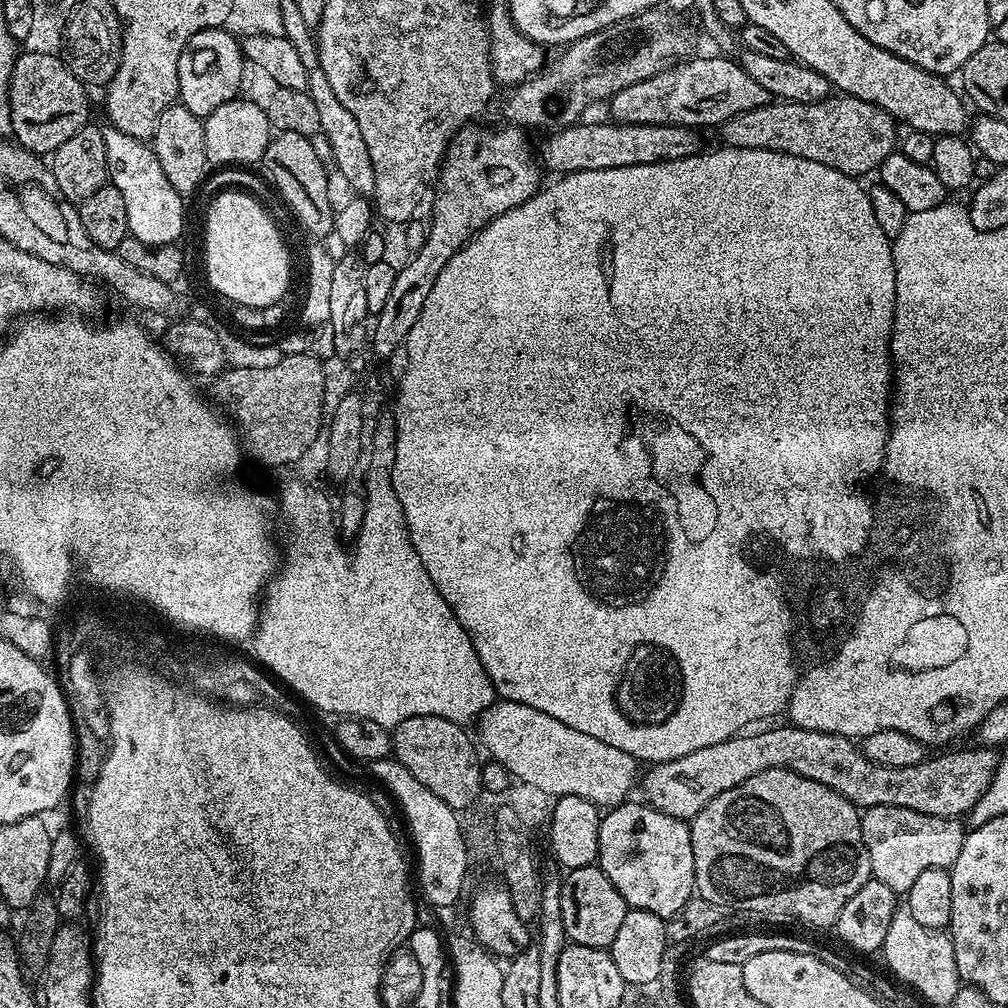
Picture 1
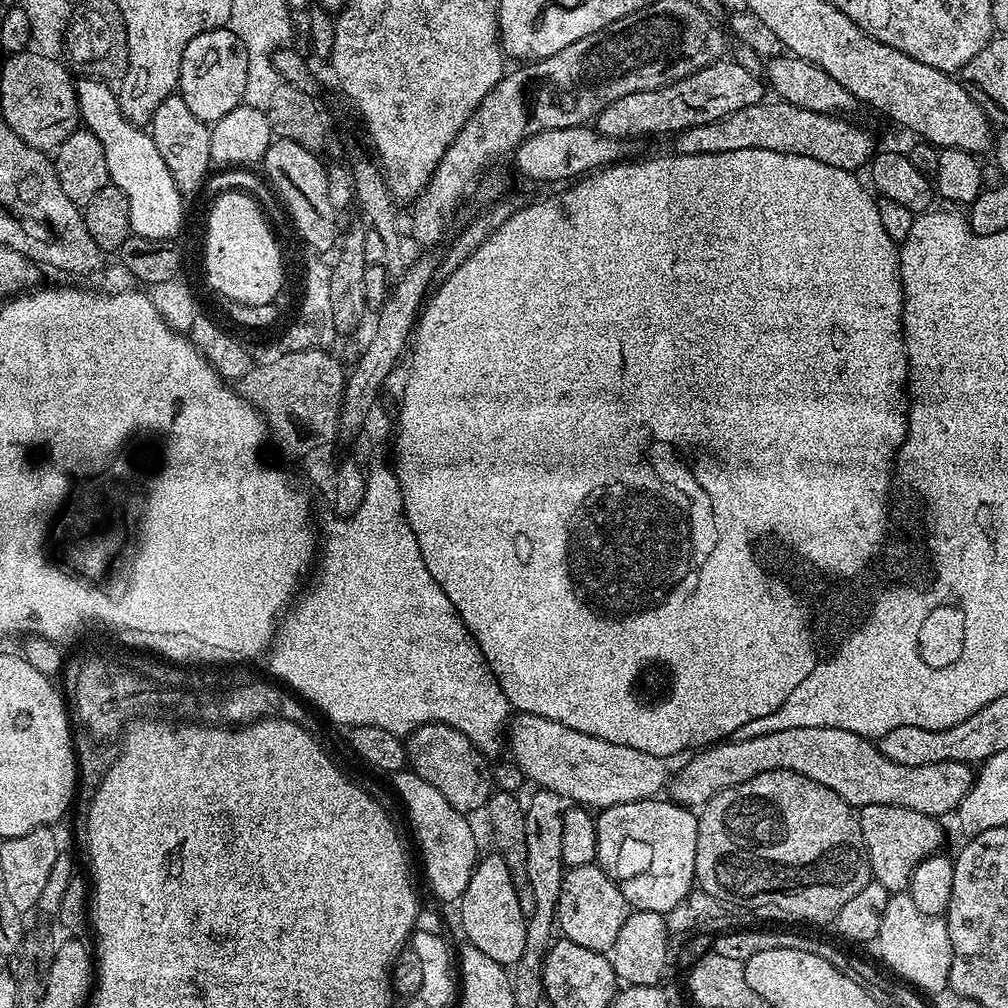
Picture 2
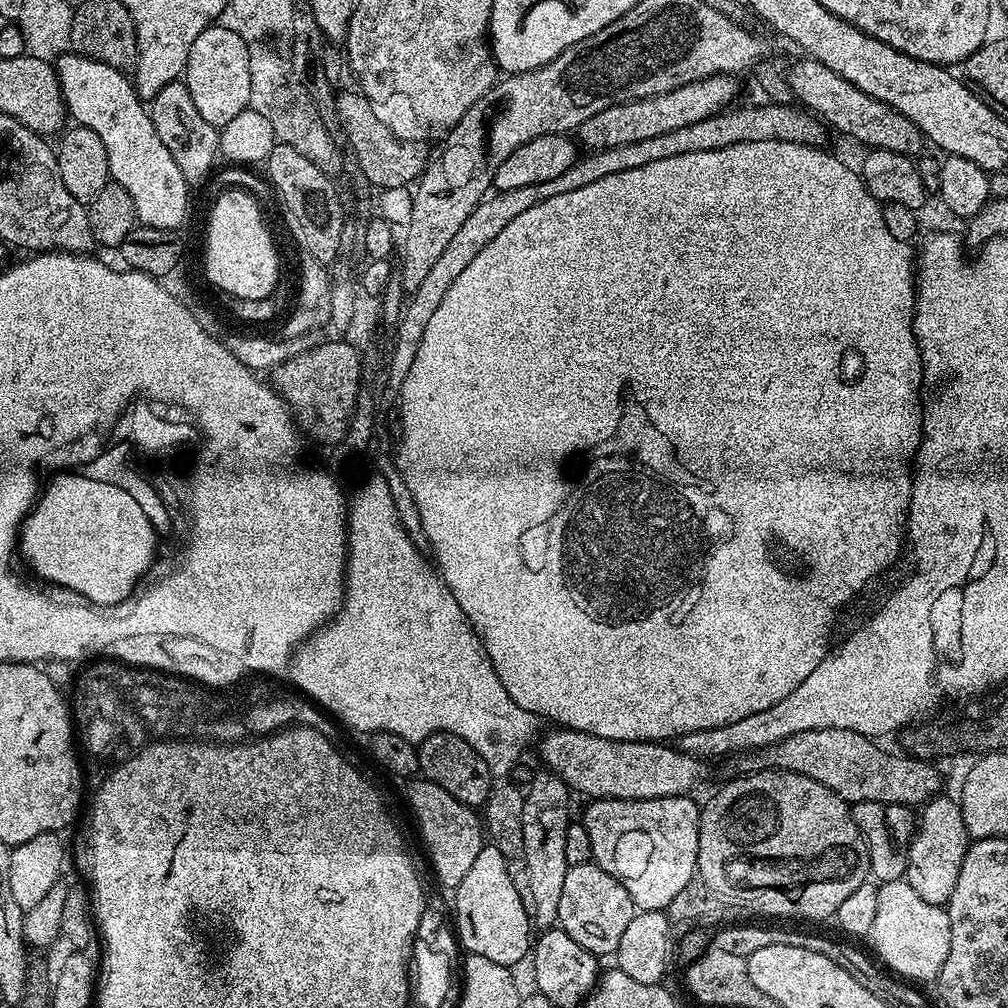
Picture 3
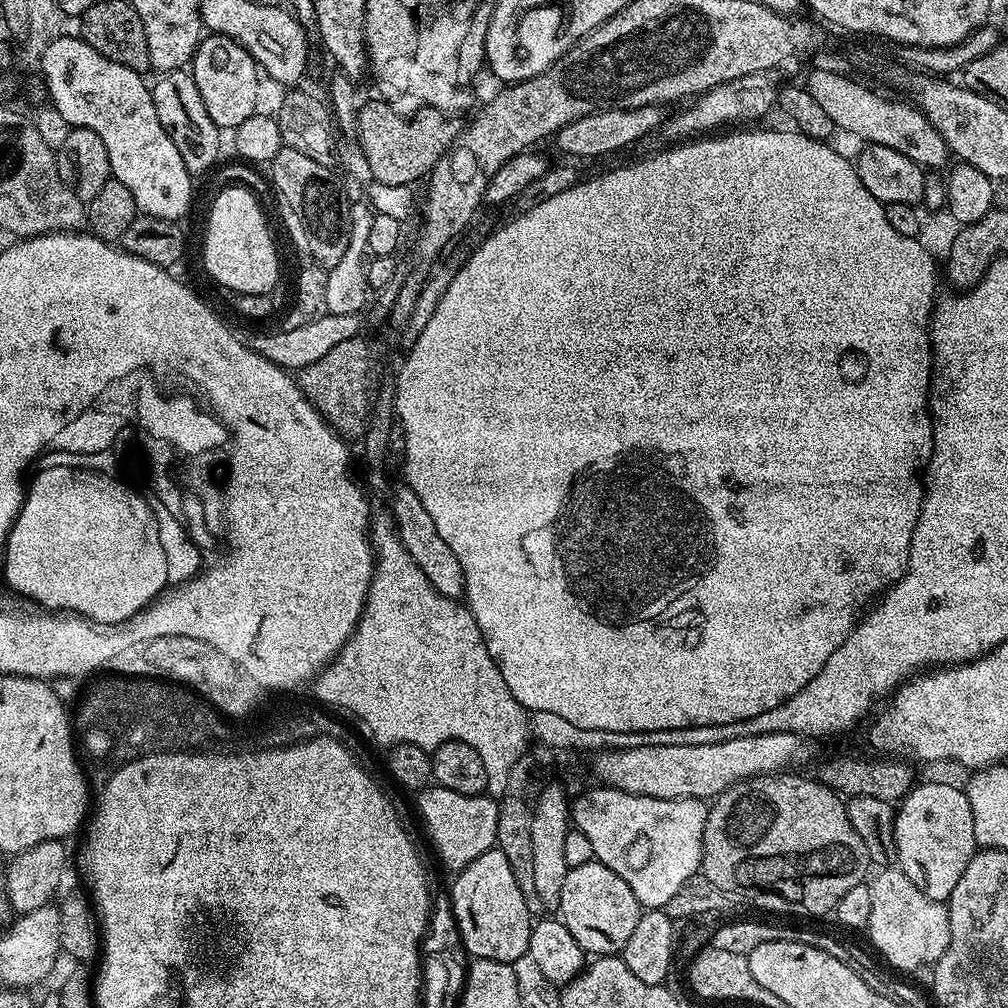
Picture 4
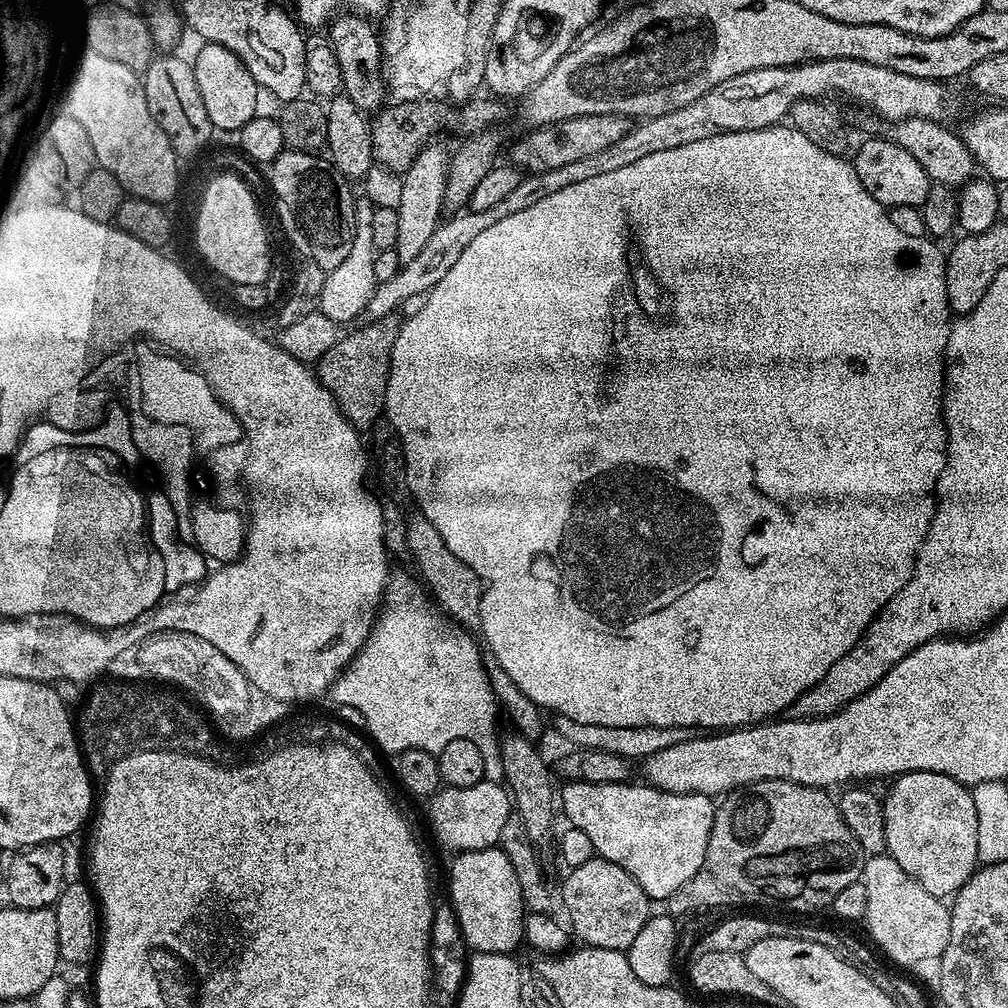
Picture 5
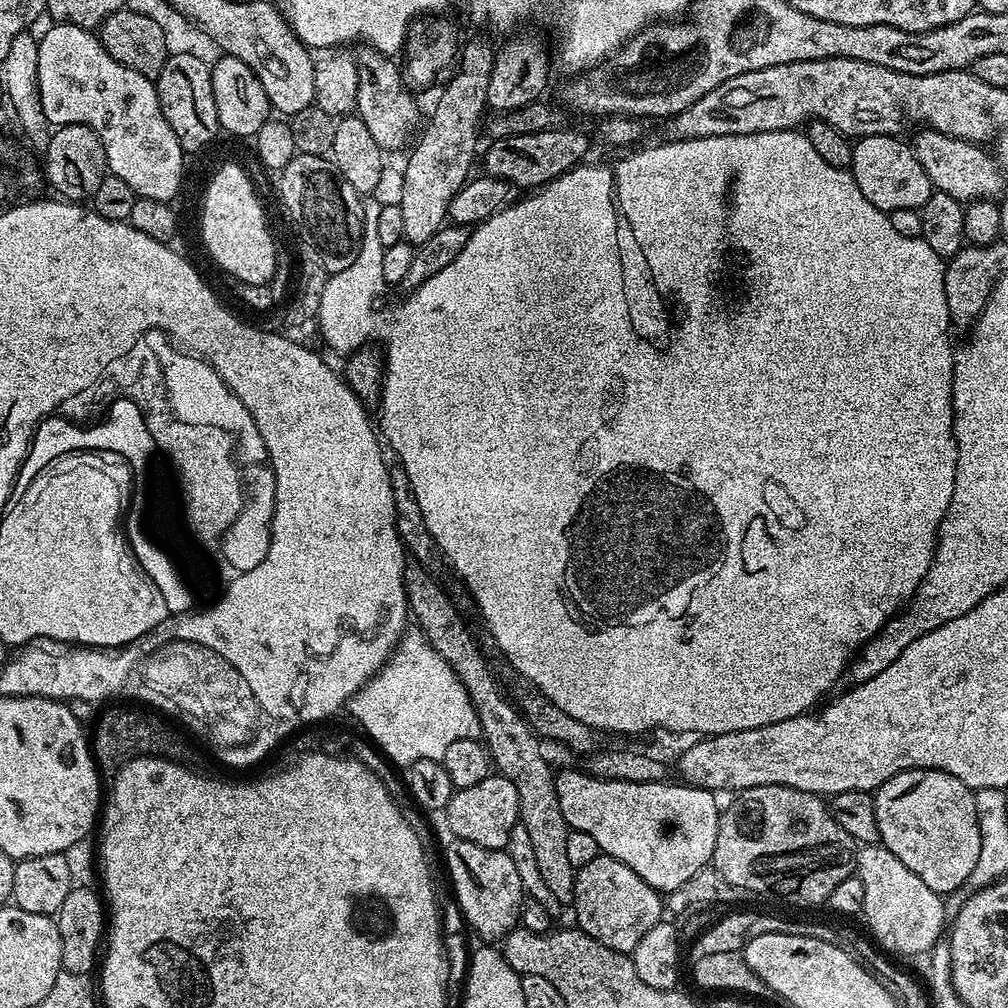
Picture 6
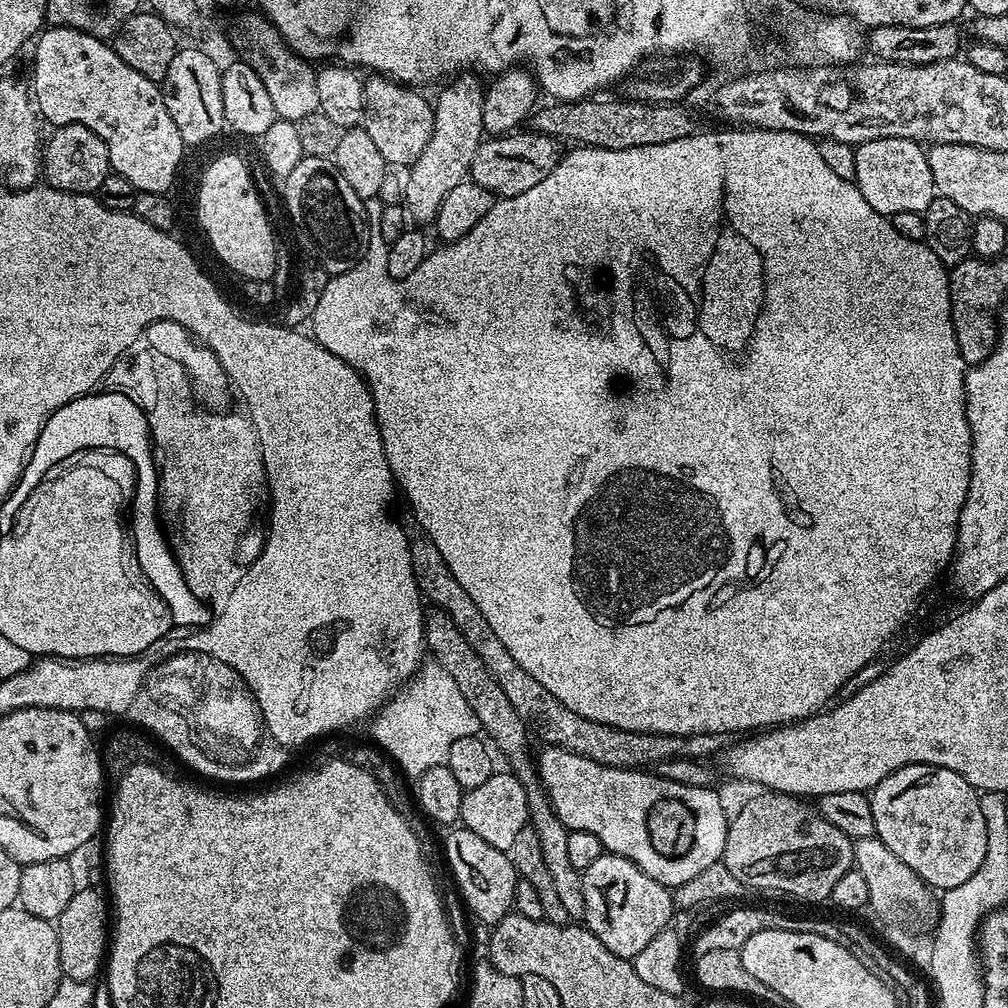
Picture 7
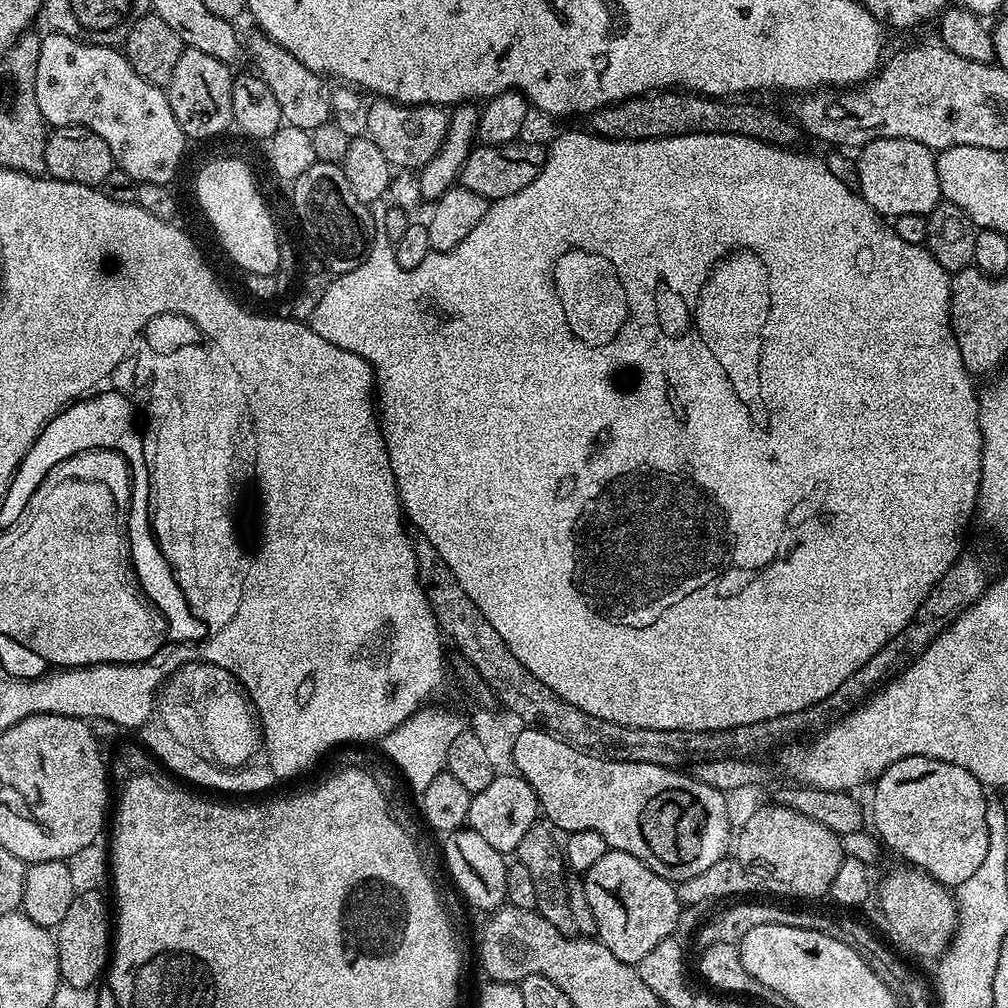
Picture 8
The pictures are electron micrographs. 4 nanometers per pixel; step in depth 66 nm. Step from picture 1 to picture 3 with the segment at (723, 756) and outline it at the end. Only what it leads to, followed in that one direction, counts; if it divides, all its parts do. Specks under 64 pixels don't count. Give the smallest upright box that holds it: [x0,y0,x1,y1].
[750,730,941,806]

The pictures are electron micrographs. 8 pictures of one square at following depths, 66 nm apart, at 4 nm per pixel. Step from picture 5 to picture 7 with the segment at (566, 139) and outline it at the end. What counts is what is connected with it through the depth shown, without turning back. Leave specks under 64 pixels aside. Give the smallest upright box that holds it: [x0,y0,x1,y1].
[470,130,561,198]

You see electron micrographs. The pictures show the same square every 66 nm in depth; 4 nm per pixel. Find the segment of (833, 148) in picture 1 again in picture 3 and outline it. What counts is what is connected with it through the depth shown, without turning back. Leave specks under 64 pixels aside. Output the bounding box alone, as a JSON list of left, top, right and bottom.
[535,102,825,202]

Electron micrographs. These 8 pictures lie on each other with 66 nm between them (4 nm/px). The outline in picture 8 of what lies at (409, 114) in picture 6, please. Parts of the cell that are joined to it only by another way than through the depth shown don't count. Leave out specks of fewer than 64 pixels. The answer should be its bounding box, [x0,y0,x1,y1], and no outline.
[367,97,449,170]

